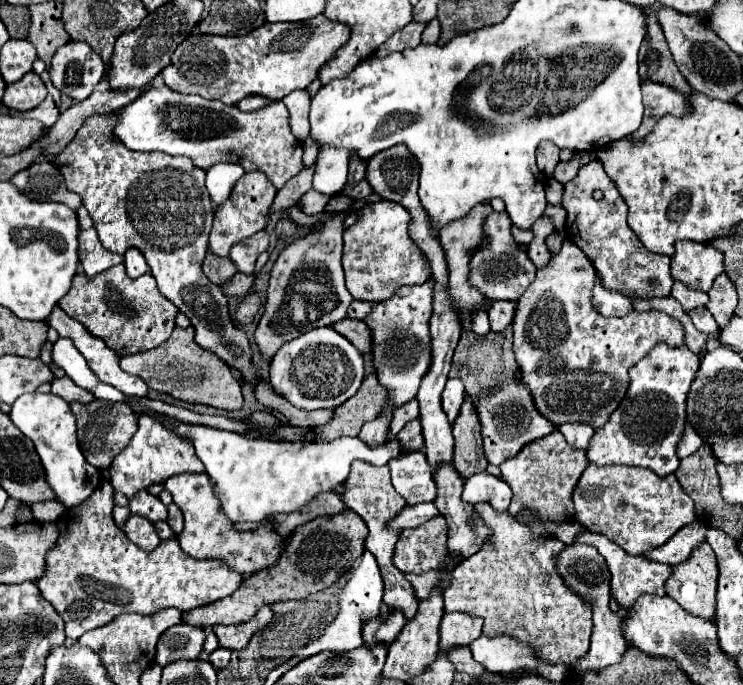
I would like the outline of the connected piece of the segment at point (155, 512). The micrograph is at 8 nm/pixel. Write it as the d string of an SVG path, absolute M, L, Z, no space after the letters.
M147 490L135 492L135 496L129 500L129 506L131 506L131 512L141 514L151 522L167 520L167 506L157 496L151 496Z

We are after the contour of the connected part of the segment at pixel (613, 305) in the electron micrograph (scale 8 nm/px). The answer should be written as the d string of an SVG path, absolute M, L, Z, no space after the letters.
M599 278L595 280L593 302L595 302L595 308L599 312L603 312L603 316L625 316L633 308L633 304L627 296L621 296L619 292L611 292L611 290L603 288Z

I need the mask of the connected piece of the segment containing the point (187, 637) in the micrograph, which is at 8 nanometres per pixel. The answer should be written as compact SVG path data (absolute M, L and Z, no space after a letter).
M177 624L159 638L155 662L159 666L167 666L175 658L189 658L189 660L199 658L203 654L203 642L205 642L203 628Z

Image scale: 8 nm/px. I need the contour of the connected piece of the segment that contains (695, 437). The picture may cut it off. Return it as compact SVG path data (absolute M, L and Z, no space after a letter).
M689 422L685 424L685 430L683 430L683 440L679 440L679 458L685 458L685 456L691 456L699 446L703 444L703 440L699 438L699 434L695 432L695 428L689 428Z

